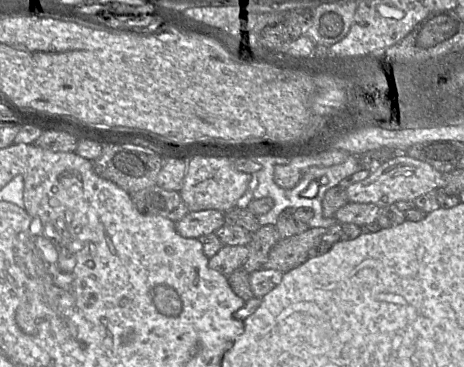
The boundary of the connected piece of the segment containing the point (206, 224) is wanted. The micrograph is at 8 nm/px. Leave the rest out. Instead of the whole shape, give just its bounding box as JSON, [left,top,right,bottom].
[175,209,225,238]

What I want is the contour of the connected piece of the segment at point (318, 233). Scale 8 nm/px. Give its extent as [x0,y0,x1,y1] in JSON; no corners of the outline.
[262,227,326,273]

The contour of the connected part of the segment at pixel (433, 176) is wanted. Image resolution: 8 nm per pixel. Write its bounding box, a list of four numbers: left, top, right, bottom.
[346,155,443,207]

